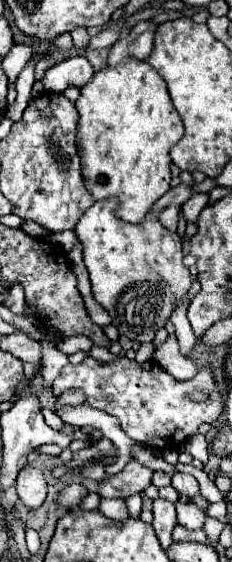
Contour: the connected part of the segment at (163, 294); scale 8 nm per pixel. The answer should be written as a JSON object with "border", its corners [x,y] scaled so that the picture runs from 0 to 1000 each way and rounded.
{"border":[[[793,326],[733,336],[664,361],[621,393],[595,400],[509,386],[500,375],[517,358],[491,351],[414,358],[336,393],[319,411],[362,443],[362,468],[379,475],[405,532],[474,557],[517,596],[603,610],[655,607],[672,589],[733,564],[759,539],[819,514],[828,496],[810,475],[784,468],[784,429],[681,390],[681,379],[707,368],[793,365],[819,347],[819,329]]]}

